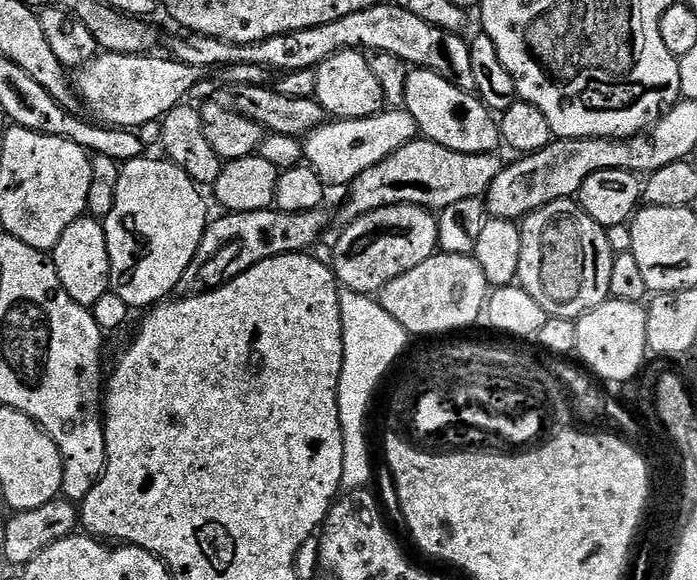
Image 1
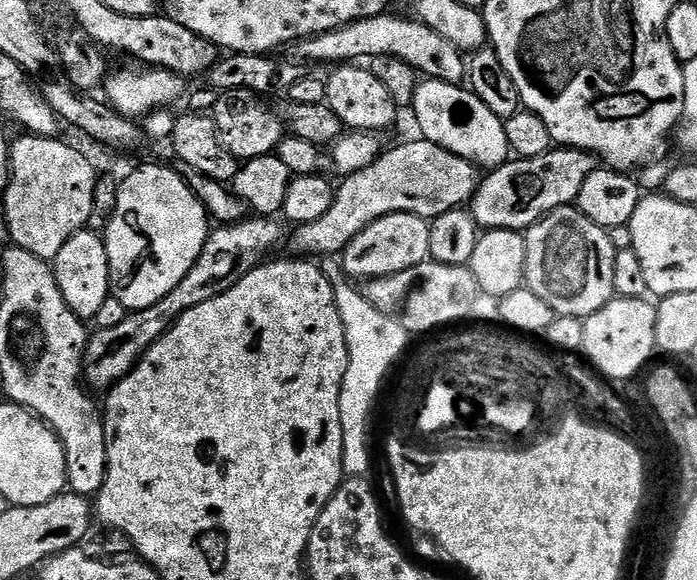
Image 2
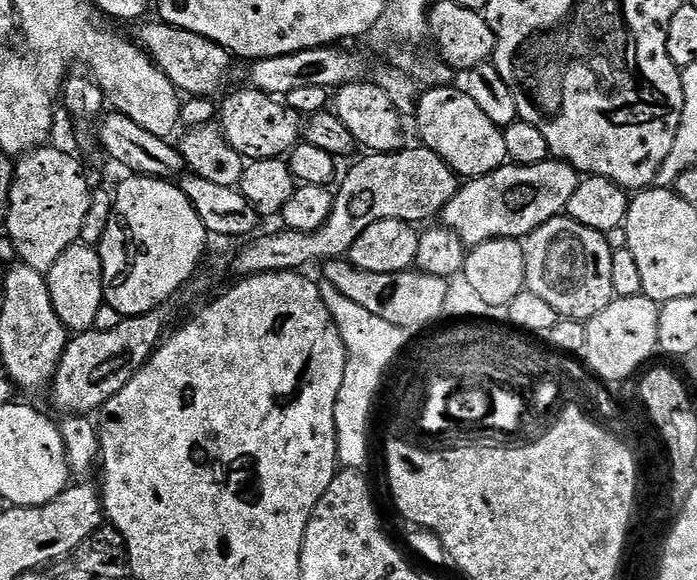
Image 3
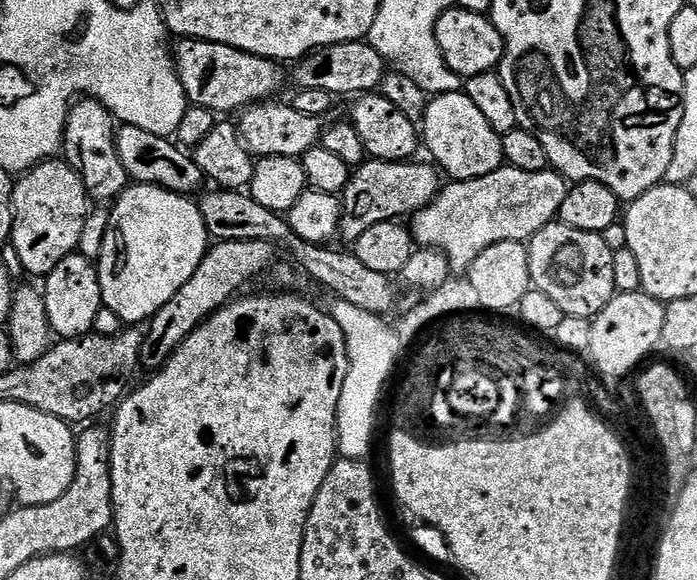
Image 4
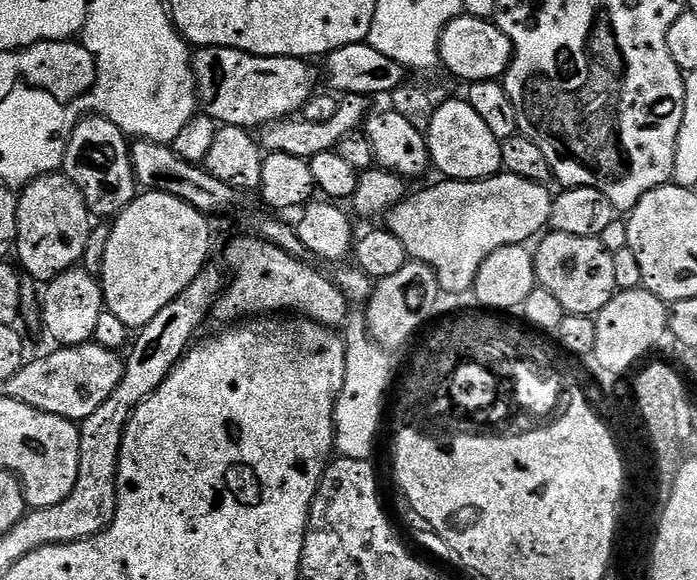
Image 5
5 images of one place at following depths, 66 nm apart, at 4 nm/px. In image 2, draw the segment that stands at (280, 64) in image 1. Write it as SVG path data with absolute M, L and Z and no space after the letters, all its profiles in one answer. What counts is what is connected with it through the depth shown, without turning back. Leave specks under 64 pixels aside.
M385 14L374 18L362 18L358 22L350 22L329 32L317 36L307 36L305 40L297 40L291 45L290 56L293 61L308 64L328 64L327 66L344 66L349 62L364 62L375 56L393 56L404 63L416 68L421 77L433 80L445 80L448 84L463 85L466 80L466 56L459 52L450 42L435 33L430 26L426 26L416 18L407 20L404 16Z

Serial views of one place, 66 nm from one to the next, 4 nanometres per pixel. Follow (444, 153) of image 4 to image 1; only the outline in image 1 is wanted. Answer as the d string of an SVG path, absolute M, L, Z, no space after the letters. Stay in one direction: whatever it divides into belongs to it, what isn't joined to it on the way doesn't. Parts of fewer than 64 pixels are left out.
M428 68L409 71L404 108L414 118L421 137L438 142L438 146L446 146L446 150L458 150L462 154L486 154L495 153L496 147L501 147L497 117L483 100L471 92L458 90L458 86Z

